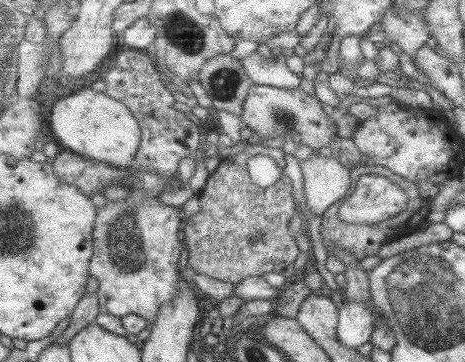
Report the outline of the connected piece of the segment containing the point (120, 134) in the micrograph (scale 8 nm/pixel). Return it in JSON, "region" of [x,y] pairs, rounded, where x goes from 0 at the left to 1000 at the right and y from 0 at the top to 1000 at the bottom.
{"region":[[[200,243],[110,271],[108,348],[133,412],[142,409],[200,445],[230,448],[239,461],[288,461],[305,401],[305,348],[271,287],[239,271],[226,251],[209,254]]]}

